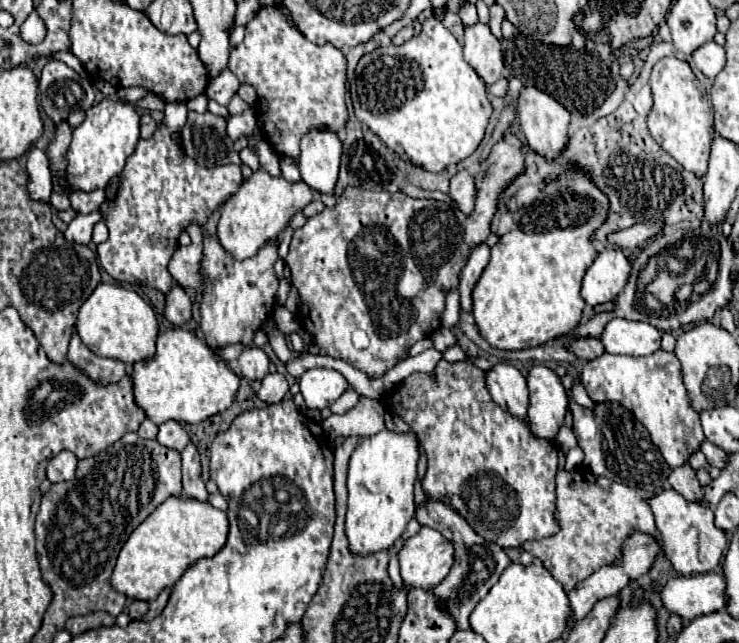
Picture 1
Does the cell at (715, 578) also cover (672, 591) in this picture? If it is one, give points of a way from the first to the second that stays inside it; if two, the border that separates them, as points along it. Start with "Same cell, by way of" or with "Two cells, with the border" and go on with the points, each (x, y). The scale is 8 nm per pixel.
Same cell, by way of (696, 588)

